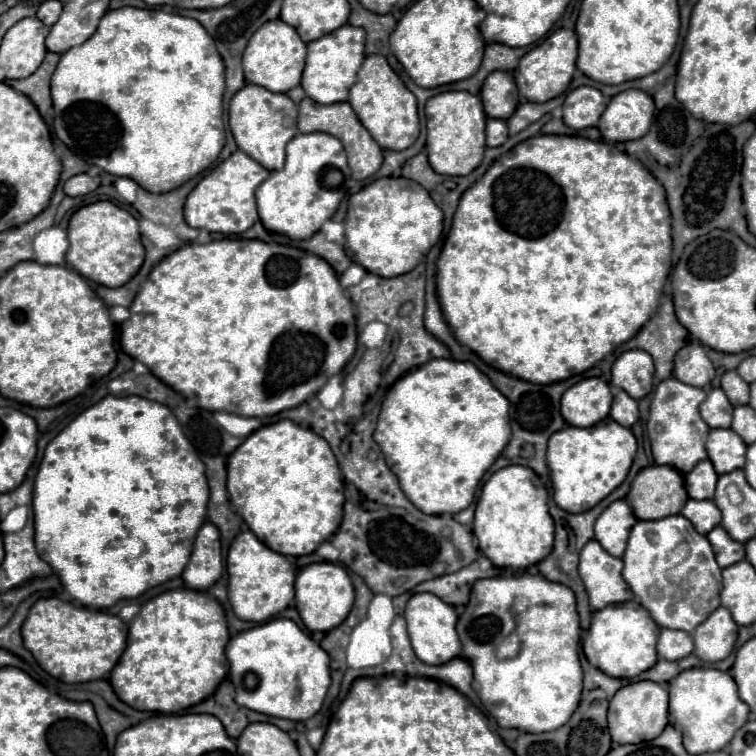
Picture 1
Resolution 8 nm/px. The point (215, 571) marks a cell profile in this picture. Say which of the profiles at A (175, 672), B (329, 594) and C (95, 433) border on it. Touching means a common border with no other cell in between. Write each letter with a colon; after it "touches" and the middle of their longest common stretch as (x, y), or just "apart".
A: touches (195, 590)
B: apart
C: touches (191, 547)

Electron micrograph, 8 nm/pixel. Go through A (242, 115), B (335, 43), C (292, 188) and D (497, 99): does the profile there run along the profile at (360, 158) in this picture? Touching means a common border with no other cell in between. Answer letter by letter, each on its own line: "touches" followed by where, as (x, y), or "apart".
A: touches (297, 118)
B: touches (324, 104)
C: touches (338, 140)
D: apart

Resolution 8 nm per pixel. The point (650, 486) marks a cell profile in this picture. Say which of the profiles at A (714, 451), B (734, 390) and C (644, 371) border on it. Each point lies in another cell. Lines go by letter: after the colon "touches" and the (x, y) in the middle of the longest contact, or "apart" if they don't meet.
A: apart
B: apart
C: apart

